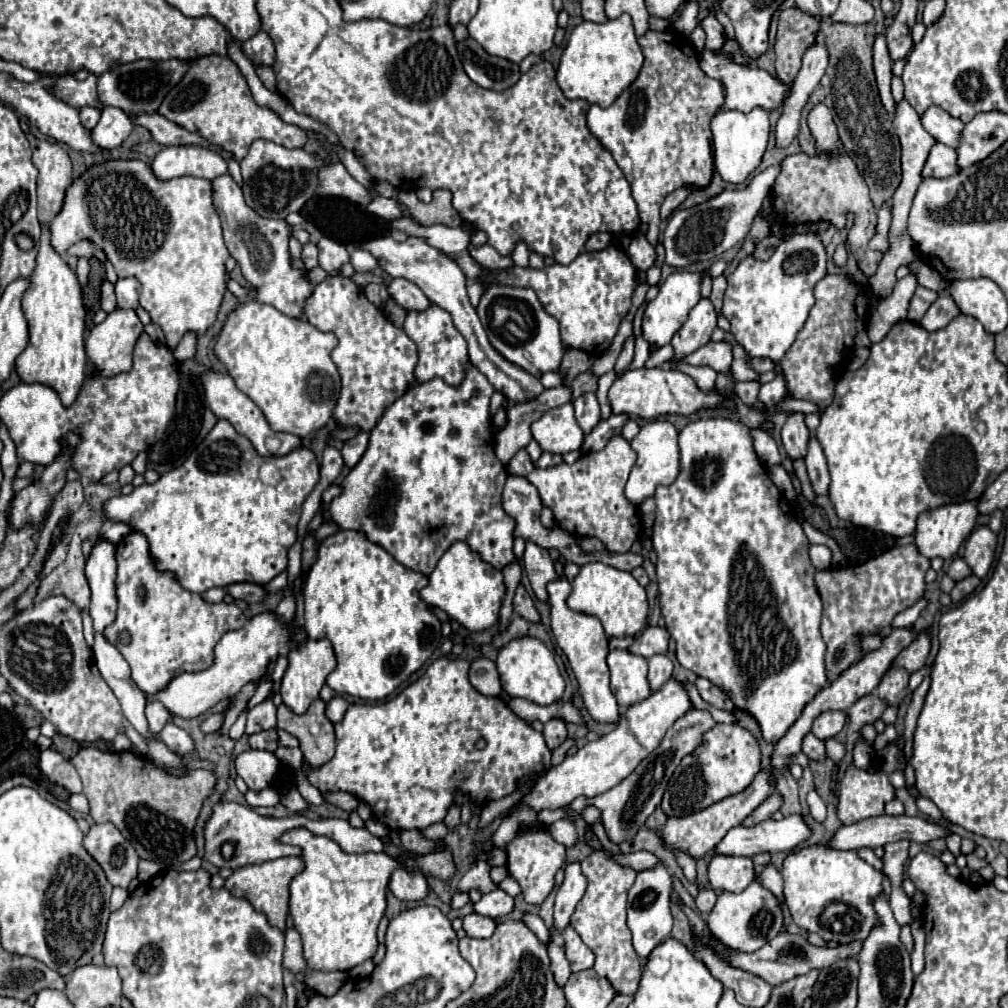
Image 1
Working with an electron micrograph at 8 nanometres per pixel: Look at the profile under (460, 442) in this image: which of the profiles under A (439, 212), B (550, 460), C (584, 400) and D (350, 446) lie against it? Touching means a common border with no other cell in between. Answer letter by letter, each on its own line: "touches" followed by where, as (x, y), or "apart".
A: apart
B: apart
C: apart
D: touches (364, 452)

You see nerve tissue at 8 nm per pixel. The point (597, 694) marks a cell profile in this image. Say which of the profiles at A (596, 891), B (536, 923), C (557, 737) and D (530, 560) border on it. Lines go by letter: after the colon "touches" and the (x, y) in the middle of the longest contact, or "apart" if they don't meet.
A: apart
B: apart
C: apart
D: touches (547, 589)

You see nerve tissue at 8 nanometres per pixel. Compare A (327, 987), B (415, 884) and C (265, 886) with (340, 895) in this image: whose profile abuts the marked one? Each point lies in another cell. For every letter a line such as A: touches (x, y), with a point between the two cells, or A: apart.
A: touches (328, 971)
B: touches (406, 867)
C: touches (289, 885)

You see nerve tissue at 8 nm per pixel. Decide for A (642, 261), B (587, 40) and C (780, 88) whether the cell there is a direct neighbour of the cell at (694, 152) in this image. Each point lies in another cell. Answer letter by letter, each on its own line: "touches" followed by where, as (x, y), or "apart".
A: touches (648, 240)
B: touches (630, 84)
C: touches (712, 78)

